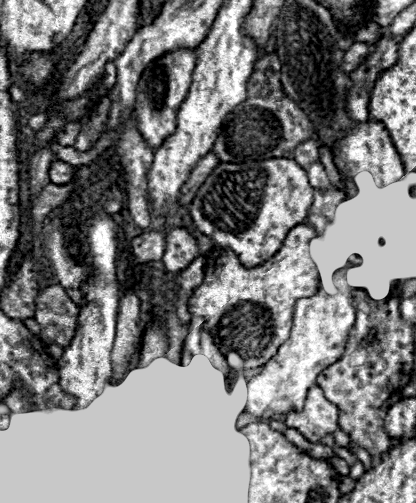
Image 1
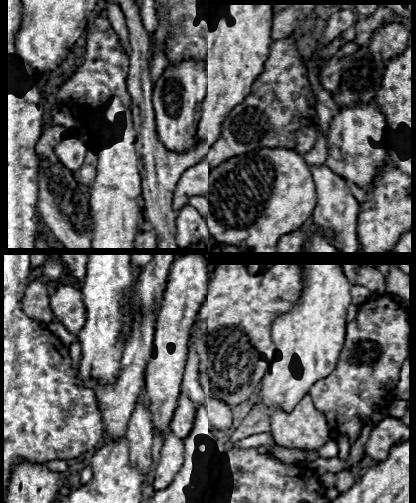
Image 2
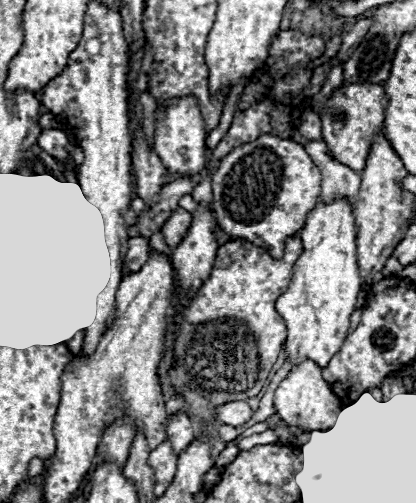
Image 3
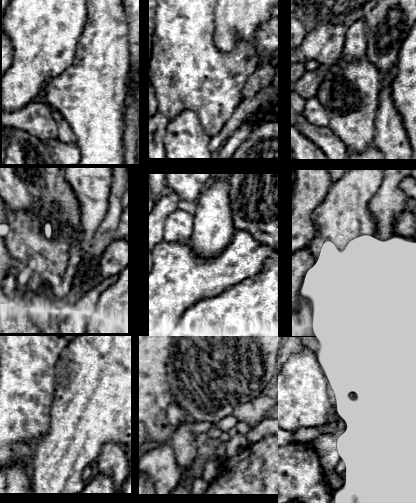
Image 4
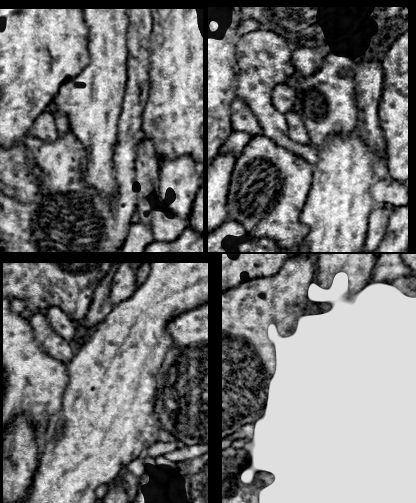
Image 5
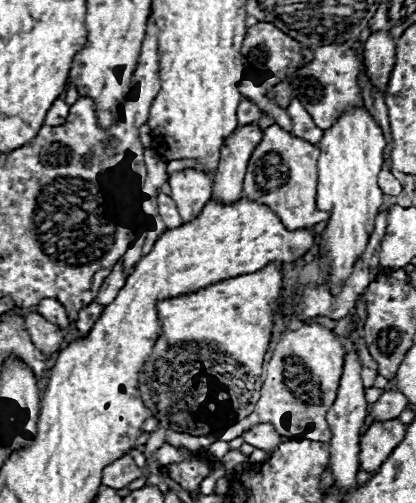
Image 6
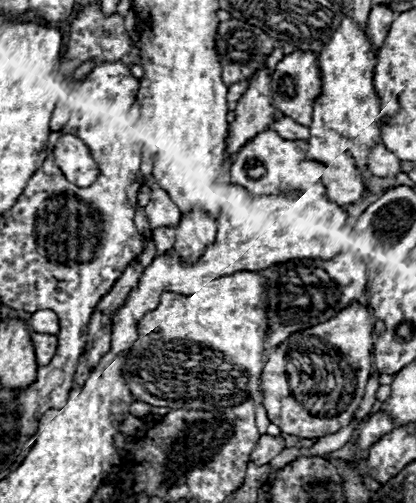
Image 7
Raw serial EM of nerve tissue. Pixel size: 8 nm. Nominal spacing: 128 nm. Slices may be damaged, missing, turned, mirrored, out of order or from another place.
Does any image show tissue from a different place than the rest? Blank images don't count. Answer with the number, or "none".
none

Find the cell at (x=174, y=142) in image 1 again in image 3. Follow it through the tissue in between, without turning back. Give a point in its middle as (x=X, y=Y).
(x=252, y=3)

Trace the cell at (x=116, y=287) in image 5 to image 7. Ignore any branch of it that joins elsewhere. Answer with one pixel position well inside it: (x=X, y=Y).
(x=99, y=343)

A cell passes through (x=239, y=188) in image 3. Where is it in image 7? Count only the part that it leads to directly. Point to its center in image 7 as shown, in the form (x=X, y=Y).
(x=268, y=166)

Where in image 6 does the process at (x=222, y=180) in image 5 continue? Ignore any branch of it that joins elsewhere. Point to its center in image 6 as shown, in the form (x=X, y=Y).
(x=235, y=152)

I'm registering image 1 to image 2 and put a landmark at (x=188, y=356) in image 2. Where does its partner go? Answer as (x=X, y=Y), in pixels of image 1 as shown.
(x=193, y=346)

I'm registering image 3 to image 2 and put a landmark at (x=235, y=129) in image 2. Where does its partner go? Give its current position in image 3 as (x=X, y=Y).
(x=241, y=124)

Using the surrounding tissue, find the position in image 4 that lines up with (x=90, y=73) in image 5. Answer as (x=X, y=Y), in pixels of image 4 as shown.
(x=92, y=61)

